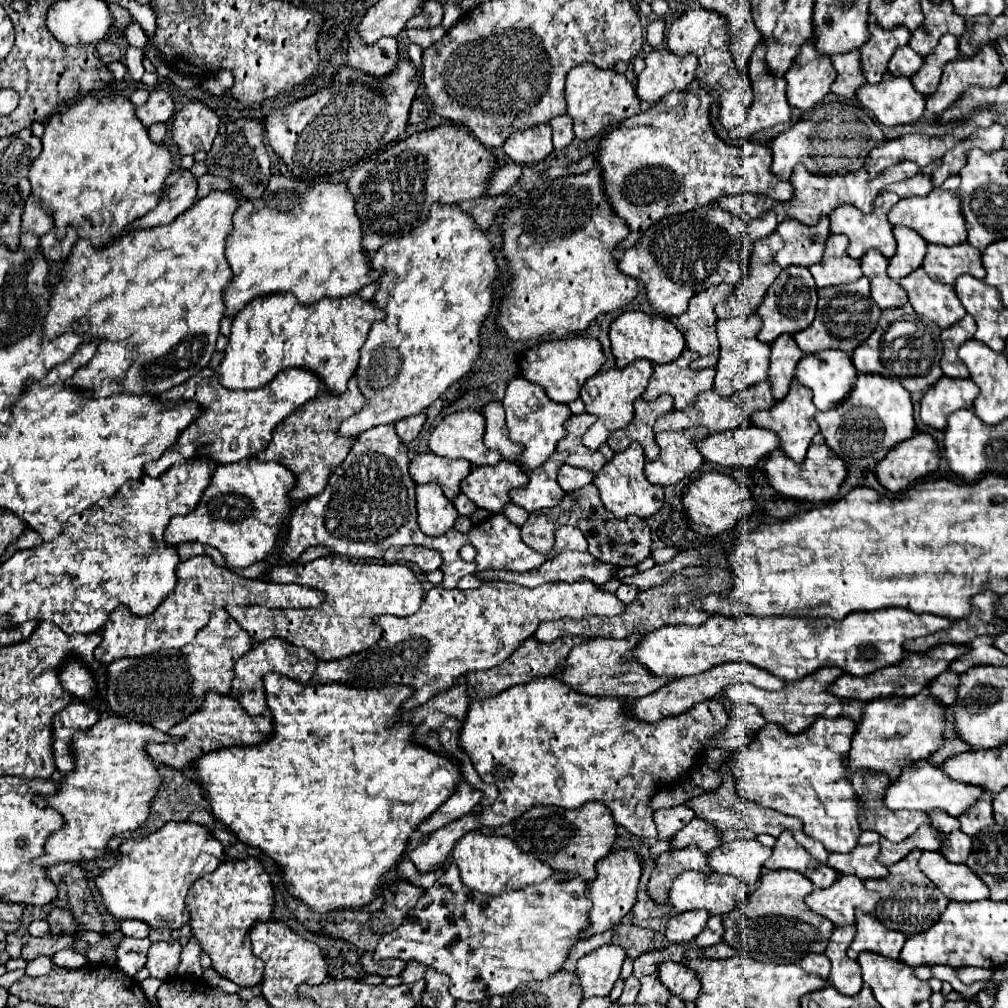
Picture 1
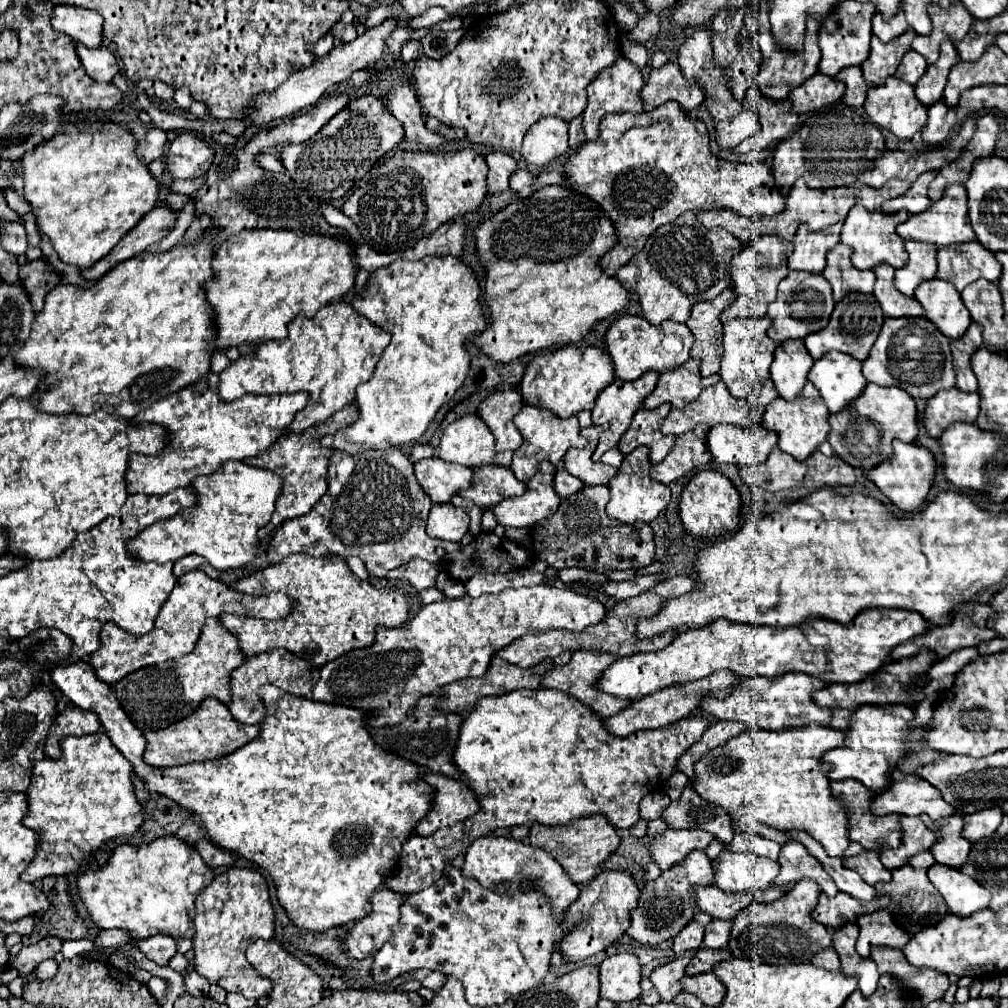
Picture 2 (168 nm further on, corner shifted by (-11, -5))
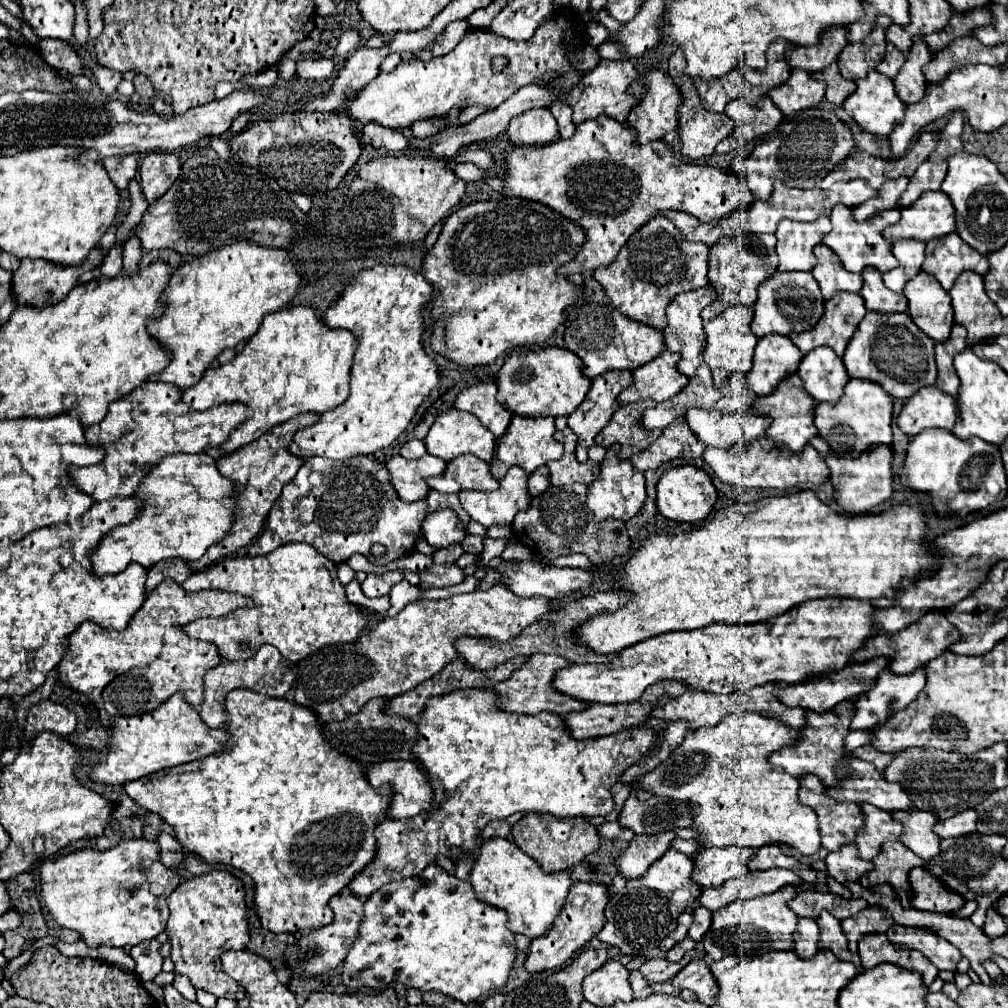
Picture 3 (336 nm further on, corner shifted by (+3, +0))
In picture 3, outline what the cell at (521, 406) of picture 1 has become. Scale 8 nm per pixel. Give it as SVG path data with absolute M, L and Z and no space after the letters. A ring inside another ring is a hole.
M513 415L509 429L499 439L495 457L491 459L491 475L495 479L503 479L505 473L509 471L509 467L513 467L513 465L519 465L519 467L527 469L527 473L533 473L537 467L547 465L551 459L561 459L563 445L559 441L555 441L553 433L555 433L555 417L533 419L533 417Z

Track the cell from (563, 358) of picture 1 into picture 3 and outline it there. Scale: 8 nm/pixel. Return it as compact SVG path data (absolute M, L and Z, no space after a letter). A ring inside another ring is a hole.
M565 347L513 351L497 375L497 401L523 417L571 415L585 399L591 379L583 375L583 361Z

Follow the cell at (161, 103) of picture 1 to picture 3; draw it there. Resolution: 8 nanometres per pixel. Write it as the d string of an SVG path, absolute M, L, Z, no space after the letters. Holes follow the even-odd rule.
M129 153L129 155L121 155L121 157L115 155L115 157L105 159L105 169L107 169L109 177L113 177L113 181L119 189L127 189L129 181L135 177L139 155L141 153Z

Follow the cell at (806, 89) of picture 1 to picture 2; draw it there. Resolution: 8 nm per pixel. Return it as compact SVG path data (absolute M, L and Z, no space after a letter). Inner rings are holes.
M817 72L789 94L789 100L793 104L791 112L800 115L830 107L843 96L843 92L843 82Z

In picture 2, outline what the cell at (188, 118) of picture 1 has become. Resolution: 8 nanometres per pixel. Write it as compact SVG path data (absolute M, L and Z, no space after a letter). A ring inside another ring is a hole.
M181 132L169 146L167 172L171 178L199 178L207 174L213 162L213 148L207 140L197 138L193 132Z

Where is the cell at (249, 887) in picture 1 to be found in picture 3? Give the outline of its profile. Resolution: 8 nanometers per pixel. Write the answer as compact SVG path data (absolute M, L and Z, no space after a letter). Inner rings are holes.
M211 871L205 875L197 875L189 881L183 881L171 895L169 895L169 921L167 921L167 935L171 943L171 961L175 963L175 973L183 973L191 979L195 989L205 989L213 993L215 997L231 997L231 999L243 999L247 993L245 989L231 979L223 969L221 969L221 953L227 949L245 949L249 943L249 907L245 903L245 887L239 877L235 877L229 871Z

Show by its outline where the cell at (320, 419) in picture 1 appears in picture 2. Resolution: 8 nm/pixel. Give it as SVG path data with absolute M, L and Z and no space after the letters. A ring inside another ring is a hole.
M347 406L341 412L333 414L331 418L327 418L325 422L311 426L299 434L283 434L281 440L275 442L275 446L271 446L271 450L255 456L255 458L245 458L243 462L253 466L253 468L263 468L263 470L273 470L275 474L281 476L283 486L281 486L281 494L275 502L275 512L269 520L269 524L265 526L265 530L259 530L259 540L267 538L271 534L271 530L275 530L277 526L281 526L285 520L289 518L297 518L303 516L311 510L311 506L315 506L315 502L325 494L327 490L327 464L329 464L329 456L333 454L331 448L323 448L321 446L321 436L327 434L335 434L337 430L345 428L345 424L353 424L353 420L357 418L357 408L355 406Z

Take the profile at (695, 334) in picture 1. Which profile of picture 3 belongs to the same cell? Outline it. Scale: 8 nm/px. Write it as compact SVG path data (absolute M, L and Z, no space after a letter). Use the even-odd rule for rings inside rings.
M711 285L695 289L695 291L685 291L681 295L677 295L667 309L667 331L663 333L667 339L667 349L669 351L677 351L681 353L681 361L677 363L677 369L687 375L693 377L697 373L697 367L703 363L703 349L705 349L705 331L703 331L703 321L701 321L701 311L711 305L717 299L717 293Z

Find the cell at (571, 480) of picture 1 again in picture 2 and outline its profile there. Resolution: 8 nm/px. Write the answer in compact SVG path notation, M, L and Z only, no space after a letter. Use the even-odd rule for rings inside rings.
M559 468L555 474L555 480L553 480L553 486L555 486L555 492L559 494L559 498L567 498L567 496L579 492L583 488L583 482L579 478L573 478L565 468Z

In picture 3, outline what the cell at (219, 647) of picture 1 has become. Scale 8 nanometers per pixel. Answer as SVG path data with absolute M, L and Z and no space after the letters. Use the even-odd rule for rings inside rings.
M171 625L165 631L165 645L161 655L143 667L133 667L127 673L115 677L105 689L103 689L103 709L111 717L129 717L129 715L143 715L155 711L161 703L165 703L171 695L183 693L185 699L199 709L203 703L203 677L205 673L221 663L221 655L215 645L193 639L185 633L183 627Z

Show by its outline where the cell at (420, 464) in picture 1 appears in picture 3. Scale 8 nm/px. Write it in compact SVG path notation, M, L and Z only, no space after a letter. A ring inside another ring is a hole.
M429 453L421 459L415 459L415 461L407 461L401 455L395 455L387 461L387 469L391 473L393 487L397 489L399 497L403 501L425 499L425 495L431 489L425 483L425 479L431 475L435 475L435 477L443 475L445 467L447 467L447 463L443 459L433 457Z

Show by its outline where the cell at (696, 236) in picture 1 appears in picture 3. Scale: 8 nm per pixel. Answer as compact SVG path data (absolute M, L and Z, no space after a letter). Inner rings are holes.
M653 217L645 223L619 251L617 259L595 271L595 279L605 287L611 303L629 319L651 325L655 329L665 329L667 317L665 309L675 295L709 285L707 281L709 245L691 243L683 237L681 229L673 225L667 217Z

